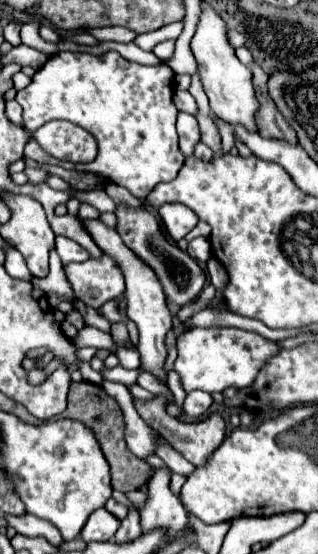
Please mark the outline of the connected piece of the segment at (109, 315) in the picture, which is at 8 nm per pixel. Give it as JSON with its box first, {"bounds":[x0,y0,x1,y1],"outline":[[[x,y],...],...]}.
{"bounds":[99,300,127,322],"outline":[[[109,300],[99,308],[99,314],[105,316],[109,322],[127,322],[127,314],[119,308],[119,300]]]}

